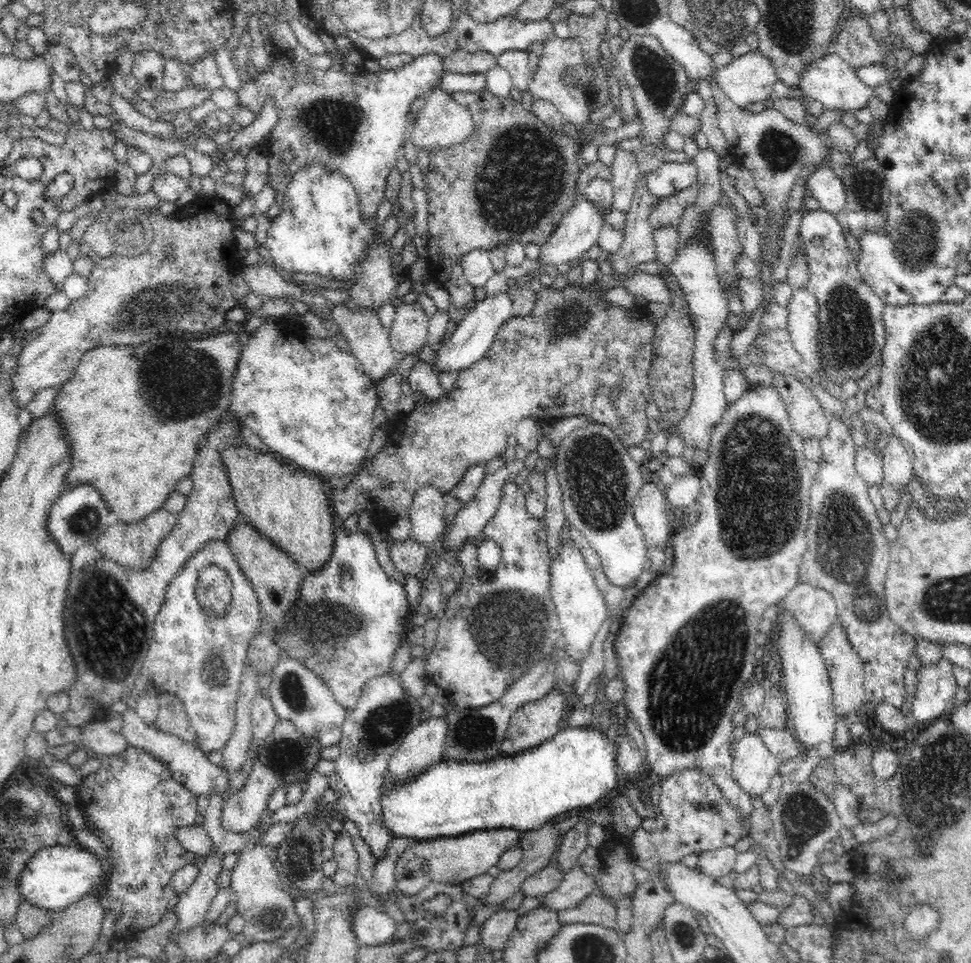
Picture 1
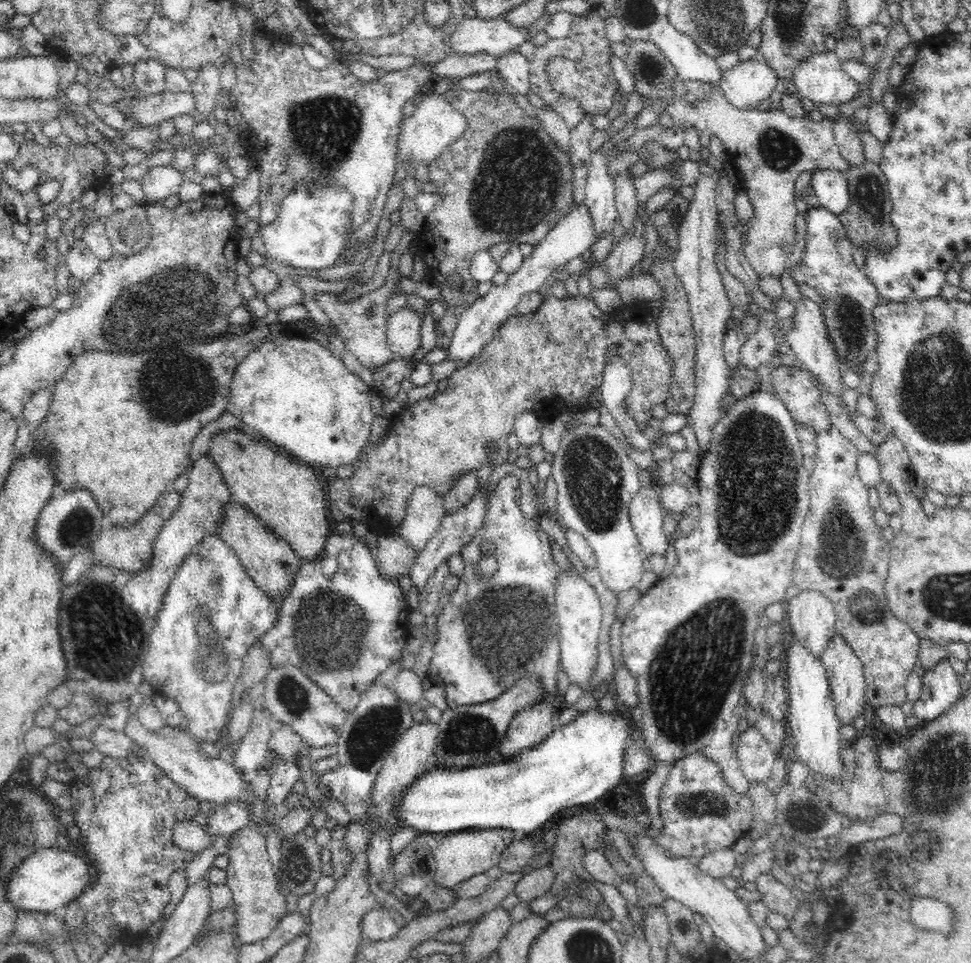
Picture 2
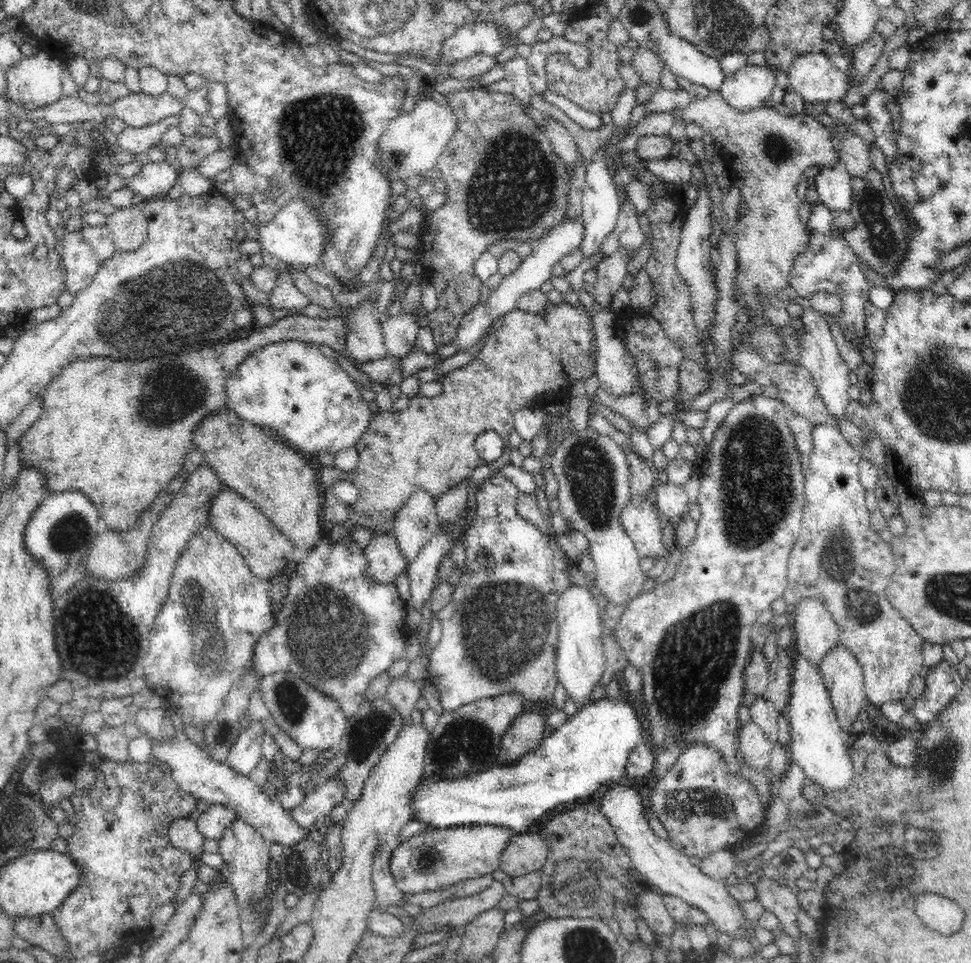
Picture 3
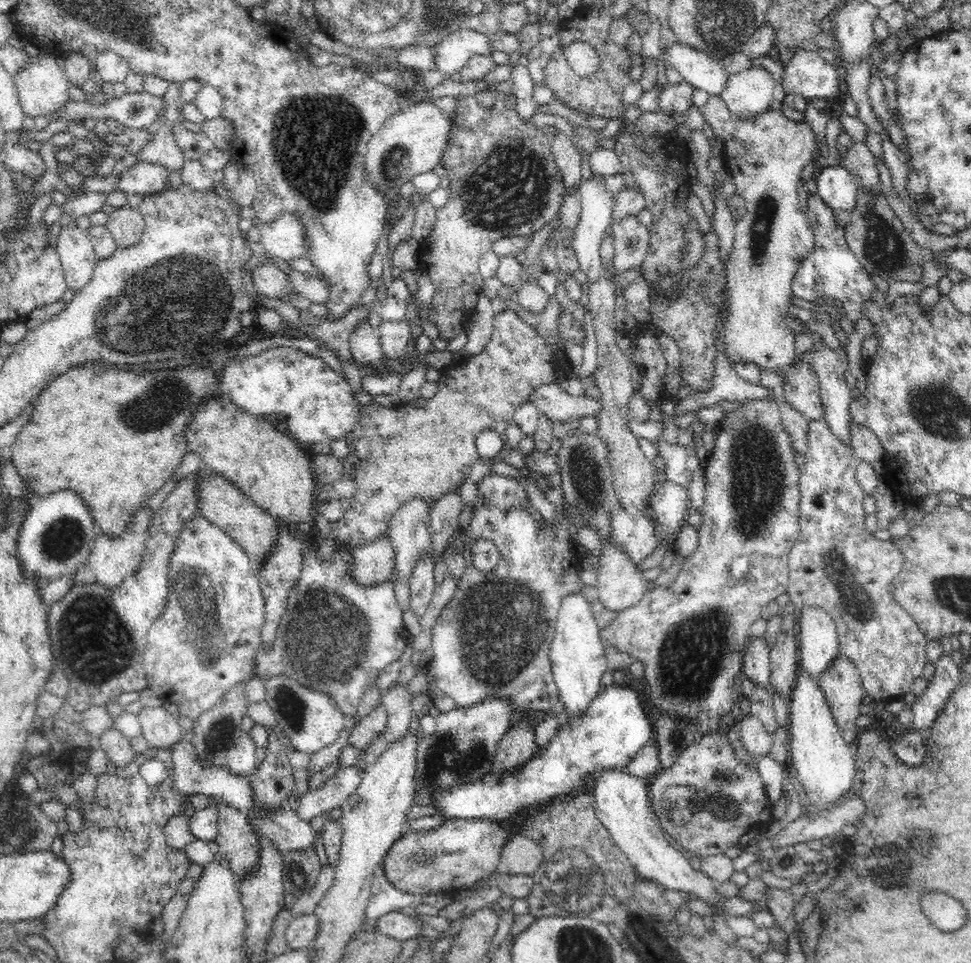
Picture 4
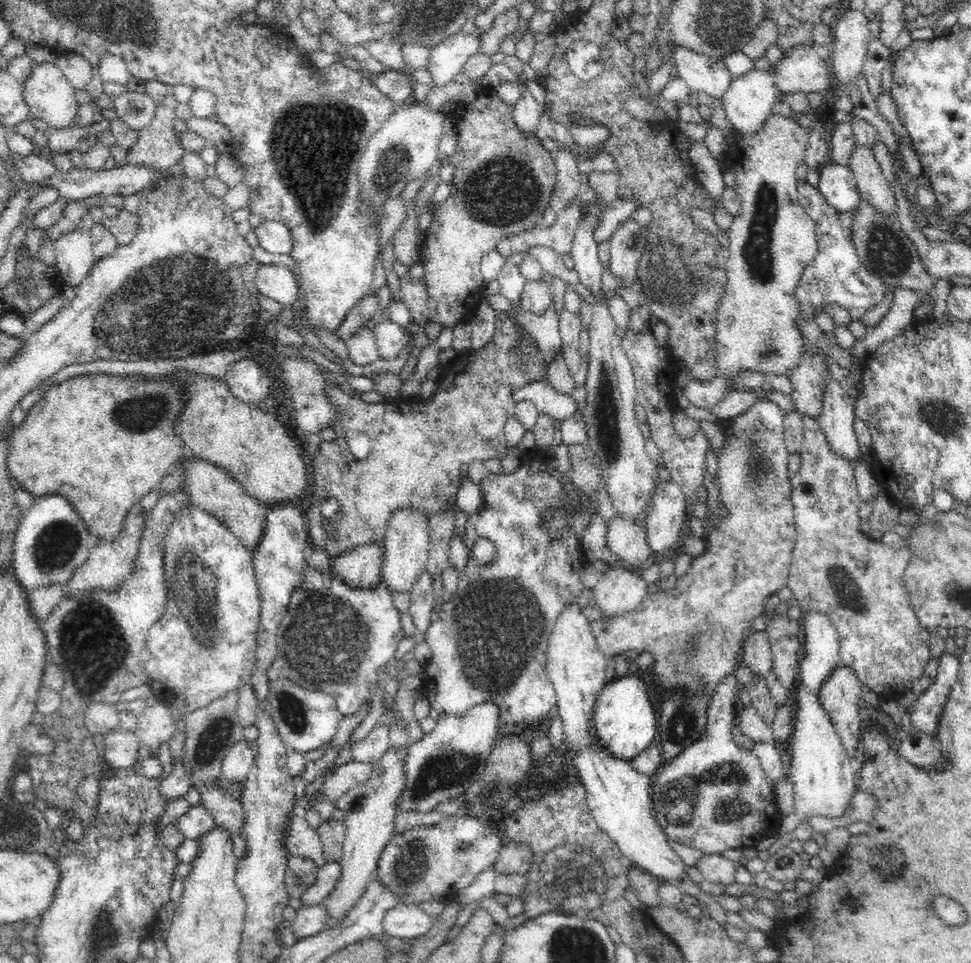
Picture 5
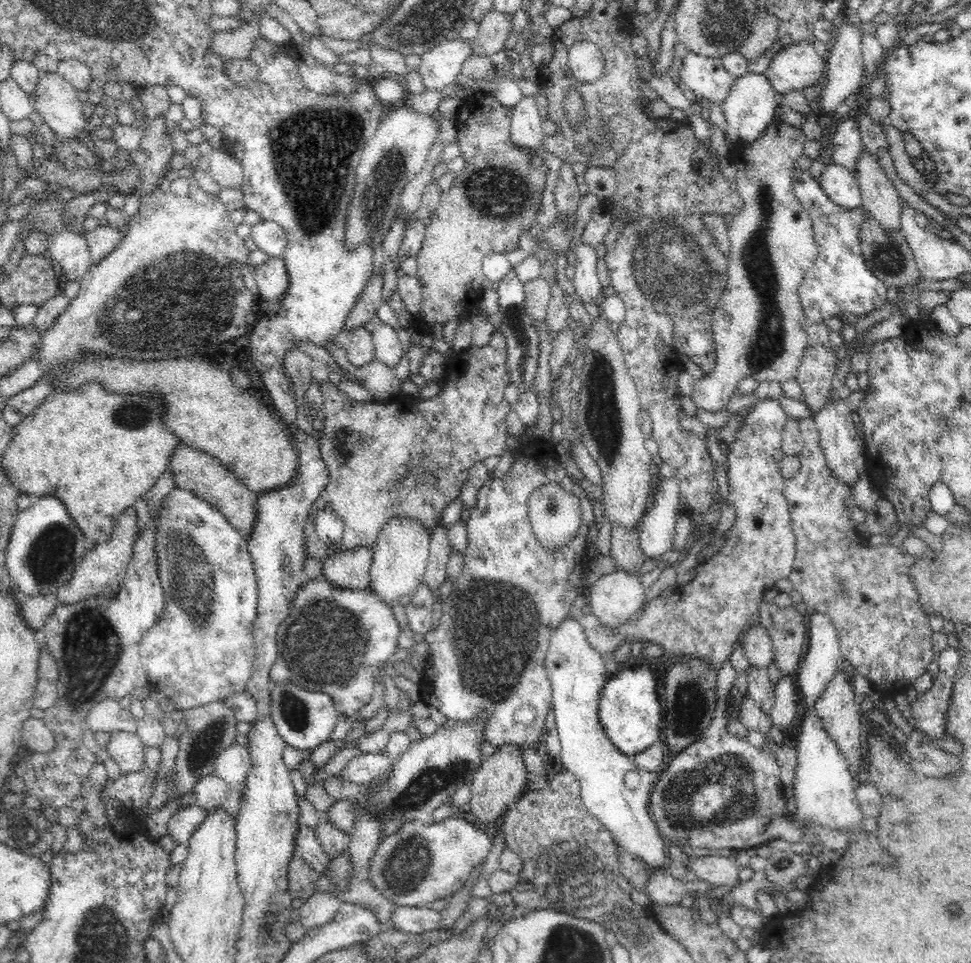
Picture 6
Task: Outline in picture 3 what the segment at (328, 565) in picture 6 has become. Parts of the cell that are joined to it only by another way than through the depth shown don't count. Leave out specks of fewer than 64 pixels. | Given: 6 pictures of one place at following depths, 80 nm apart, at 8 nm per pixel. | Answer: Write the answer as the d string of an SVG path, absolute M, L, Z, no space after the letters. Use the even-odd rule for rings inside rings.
M380 533L363 548L367 558L367 574L380 583L392 583L408 568L393 533Z

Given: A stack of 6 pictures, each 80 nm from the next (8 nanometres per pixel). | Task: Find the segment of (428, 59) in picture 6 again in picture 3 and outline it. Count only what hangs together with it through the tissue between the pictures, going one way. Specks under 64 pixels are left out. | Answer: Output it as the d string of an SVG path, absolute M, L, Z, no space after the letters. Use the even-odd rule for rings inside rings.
M498 20L460 26L443 42L440 61L454 64L475 54L496 56L505 46L505 36L499 35L499 28Z

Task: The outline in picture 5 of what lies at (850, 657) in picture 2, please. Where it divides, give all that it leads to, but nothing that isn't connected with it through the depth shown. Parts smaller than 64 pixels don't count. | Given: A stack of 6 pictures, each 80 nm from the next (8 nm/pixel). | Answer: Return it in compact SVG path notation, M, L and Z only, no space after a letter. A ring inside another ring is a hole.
M841 665L825 681L818 695L820 705L834 725L845 753L856 759L860 757L858 750L862 737L862 721L859 716L861 708L858 706L861 694L862 684L856 672Z

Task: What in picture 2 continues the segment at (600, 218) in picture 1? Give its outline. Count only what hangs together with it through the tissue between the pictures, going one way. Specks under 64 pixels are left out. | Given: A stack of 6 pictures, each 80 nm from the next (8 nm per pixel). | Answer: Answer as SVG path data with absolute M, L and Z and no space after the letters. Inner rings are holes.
M584 204L578 207L573 206L569 214L562 218L549 234L546 234L541 242L534 246L532 254L523 260L520 268L508 275L507 282L500 285L492 285L486 296L470 306L460 317L456 328L454 329L452 340L446 347L448 358L452 361L458 361L459 366L468 364L475 356L482 352L483 346L493 338L494 332L500 328L501 322L510 316L518 314L517 302L521 297L525 297L534 292L550 280L550 274L557 267L566 265L572 258L580 256L586 250L590 249L596 241L594 237L594 220L588 213Z

